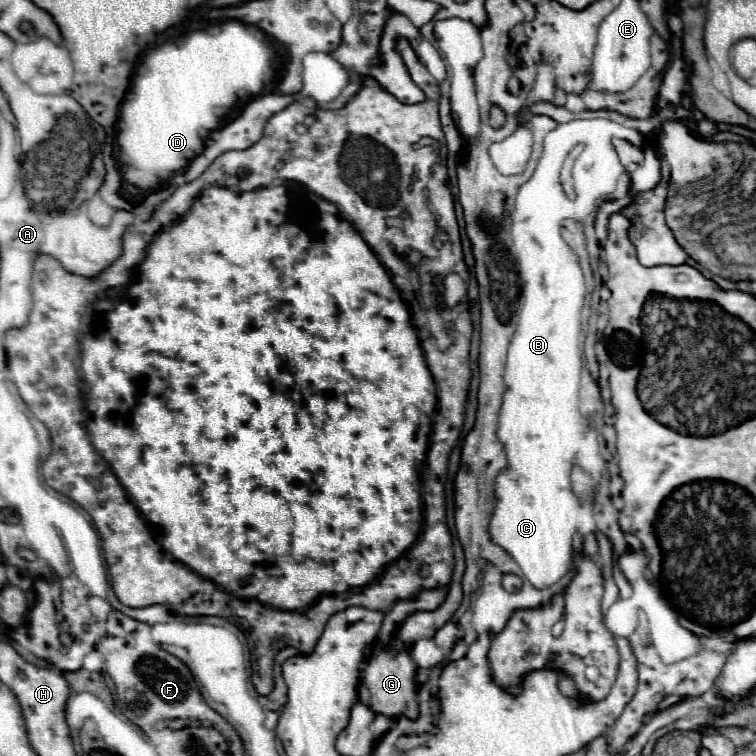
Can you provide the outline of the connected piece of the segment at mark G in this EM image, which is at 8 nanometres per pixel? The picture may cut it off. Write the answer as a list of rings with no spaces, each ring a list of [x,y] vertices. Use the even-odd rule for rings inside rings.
[[[383,649],[379,653],[375,653],[373,657],[369,657],[365,671],[363,671],[363,681],[369,687],[371,693],[371,703],[369,707],[375,713],[387,715],[387,717],[399,717],[399,715],[407,715],[411,719],[417,717],[417,689],[415,689],[415,669],[417,665],[411,661],[409,653],[397,651],[397,655],[391,655],[389,649]]]

